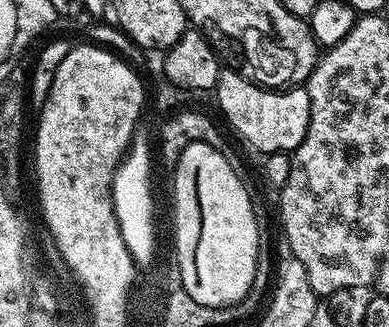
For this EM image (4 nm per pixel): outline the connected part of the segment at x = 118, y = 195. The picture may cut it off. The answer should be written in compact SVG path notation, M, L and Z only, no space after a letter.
M139 127L138 129L135 130L135 132L133 134L133 140L129 144L129 150L127 150L125 157L121 160L120 165L116 169L116 175L113 178L113 183L112 183L113 208L116 211L116 221L120 227L120 233L123 234L124 244L127 245L128 251L131 252L132 257L133 257L133 262L136 265L137 269L149 269L149 268L153 267L157 261L157 258L155 259L155 255L157 253L157 251L156 251L157 237L156 237L155 231L154 231L154 229L155 229L155 201L153 199L153 191L151 189L151 151L152 151L152 155L153 155L152 146L151 146L151 149L149 147L149 139L147 137L147 133L143 127Z

